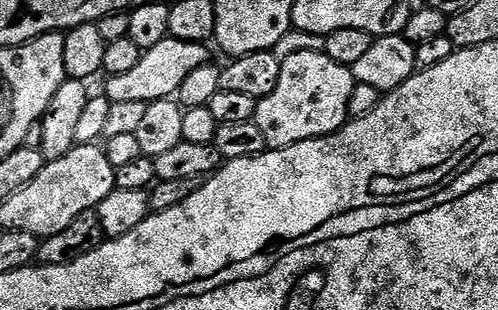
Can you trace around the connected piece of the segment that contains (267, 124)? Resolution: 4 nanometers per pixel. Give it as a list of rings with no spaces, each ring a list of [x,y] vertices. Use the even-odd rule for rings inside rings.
[[[296,51],[282,58],[280,83],[272,95],[261,98],[254,120],[268,139],[270,149],[283,149],[301,141],[326,137],[346,124],[356,82],[349,65],[336,63],[325,51]]]

